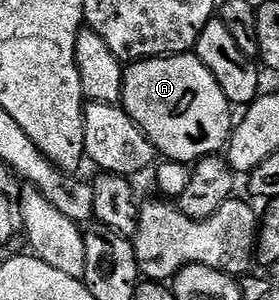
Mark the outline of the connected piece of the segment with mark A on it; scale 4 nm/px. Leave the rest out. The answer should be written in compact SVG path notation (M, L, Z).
M195 53L127 64L122 106L165 160L187 165L223 152L232 136L233 104Z

